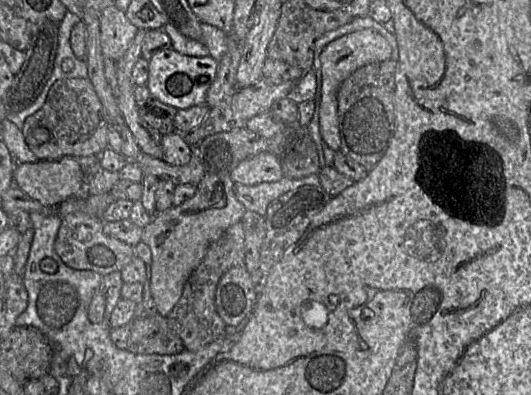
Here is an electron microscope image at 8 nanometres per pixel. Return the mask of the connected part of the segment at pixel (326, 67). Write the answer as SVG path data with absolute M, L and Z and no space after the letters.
M361 29L345 34L329 42L319 54L320 92L319 92L319 127L325 144L332 150L340 148L340 133L337 115L337 91L341 83L358 68L391 58L392 49L388 41L374 29Z

